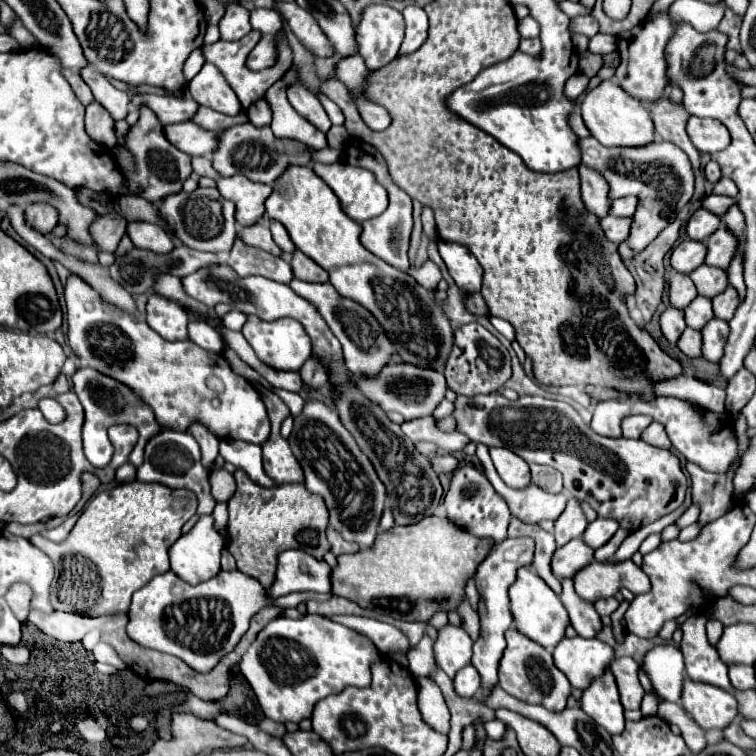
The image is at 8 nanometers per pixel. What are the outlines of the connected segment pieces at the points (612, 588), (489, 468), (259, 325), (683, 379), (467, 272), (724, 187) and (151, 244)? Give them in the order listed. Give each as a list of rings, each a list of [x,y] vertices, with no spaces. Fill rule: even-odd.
[[[630,559],[620,563],[594,561],[574,575],[574,587],[582,599],[594,603],[602,597],[616,595],[621,587],[632,591],[634,595],[646,593],[650,591],[650,579]]]
[[[478,445],[476,455],[480,459],[484,475],[488,477],[488,481],[492,483],[496,493],[506,499],[514,517],[518,517],[526,523],[538,523],[540,519],[552,519],[554,521],[564,511],[566,501],[568,501],[568,497],[564,493],[554,495],[554,493],[542,491],[534,483],[530,483],[528,487],[522,487],[522,489],[512,489],[496,473],[486,445]]]
[[[248,317],[248,321],[242,327],[242,333],[246,341],[254,347],[258,359],[274,369],[284,369],[284,371],[298,371],[306,359],[312,355],[312,343],[310,337],[306,335],[304,327],[296,319],[278,319],[274,323],[262,321],[260,317]]]
[[[690,375],[670,377],[670,379],[654,383],[652,391],[656,393],[656,397],[672,395],[672,397],[680,397],[684,401],[692,401],[704,409],[712,409],[716,413],[724,411],[726,391],[722,387],[706,383],[698,377],[690,377]]]
[[[438,239],[438,251],[458,289],[464,293],[478,293],[482,285],[482,267],[476,257],[464,245],[442,239]]]
[[[722,177],[716,185],[714,185],[714,193],[718,195],[728,195],[728,197],[736,197],[738,195],[738,189],[736,189],[736,183],[728,177]]]
[[[144,221],[130,223],[128,235],[136,247],[146,247],[158,253],[170,253],[174,247],[170,235],[156,223],[144,223]]]

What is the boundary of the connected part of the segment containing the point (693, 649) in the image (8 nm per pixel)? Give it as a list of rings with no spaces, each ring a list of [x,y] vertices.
[[[692,615],[682,625],[684,637],[680,647],[686,663],[686,673],[692,681],[702,681],[724,691],[732,691],[726,665],[720,661],[718,651],[706,639],[706,621],[706,615]]]

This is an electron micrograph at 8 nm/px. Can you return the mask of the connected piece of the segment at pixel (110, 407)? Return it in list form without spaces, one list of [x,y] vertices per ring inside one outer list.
[[[78,369],[72,375],[72,385],[74,385],[74,393],[78,395],[84,411],[86,411],[86,421],[84,421],[84,431],[82,431],[86,459],[94,467],[106,467],[114,453],[112,443],[108,439],[108,427],[112,427],[116,423],[128,423],[128,425],[134,425],[140,433],[140,439],[130,455],[130,463],[140,467],[144,461],[146,443],[164,429],[156,421],[152,409],[148,409],[148,405],[144,405],[144,401],[140,401],[140,397],[136,397],[136,393],[128,391],[128,385],[120,385],[120,381],[112,381],[112,377],[108,377],[104,373],[96,373],[96,369]]]

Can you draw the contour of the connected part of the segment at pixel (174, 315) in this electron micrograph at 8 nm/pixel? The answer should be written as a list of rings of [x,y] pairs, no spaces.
[[[150,293],[146,305],[148,325],[166,341],[188,339],[188,313],[176,301],[170,301],[158,293]]]

